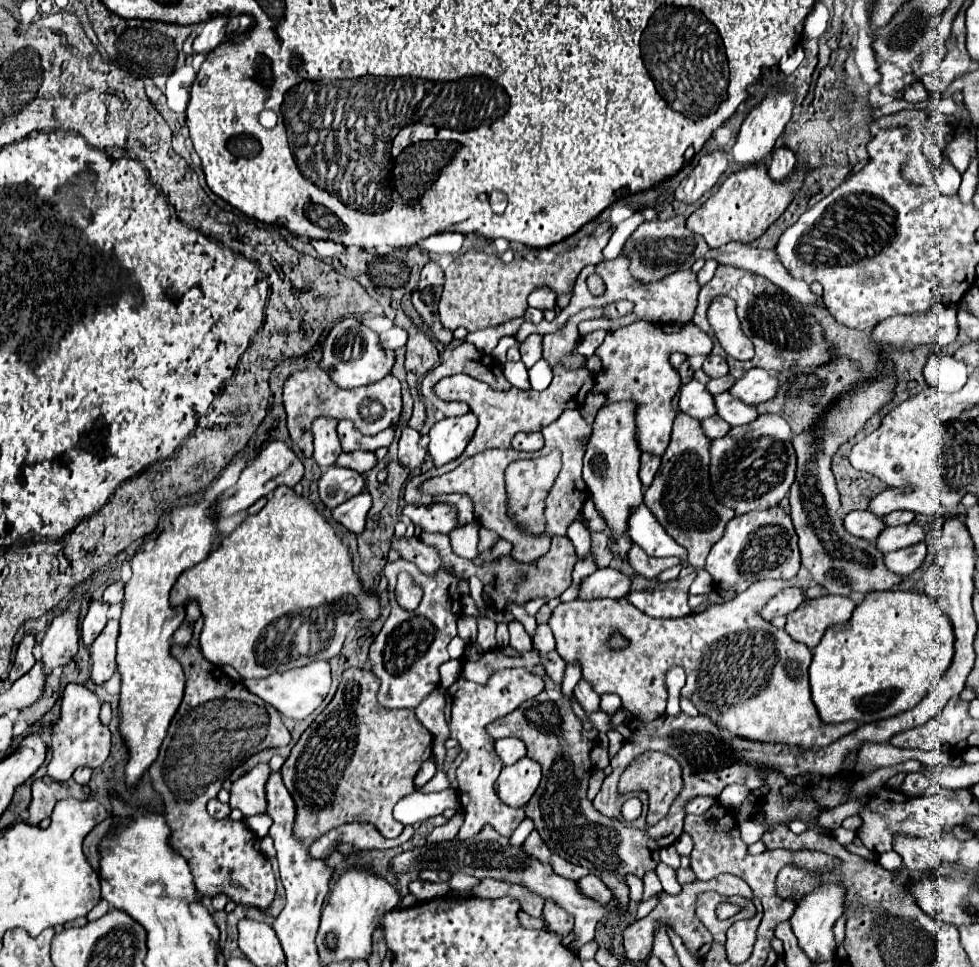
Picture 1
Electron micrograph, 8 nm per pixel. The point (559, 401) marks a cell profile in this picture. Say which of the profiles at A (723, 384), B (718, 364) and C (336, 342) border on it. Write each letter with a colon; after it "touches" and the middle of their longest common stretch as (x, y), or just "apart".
A: apart
B: apart
C: apart

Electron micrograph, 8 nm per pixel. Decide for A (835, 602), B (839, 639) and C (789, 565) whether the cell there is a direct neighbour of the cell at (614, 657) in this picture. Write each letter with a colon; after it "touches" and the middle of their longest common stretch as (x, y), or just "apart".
A: touches (797, 640)
B: touches (810, 691)
C: touches (749, 586)

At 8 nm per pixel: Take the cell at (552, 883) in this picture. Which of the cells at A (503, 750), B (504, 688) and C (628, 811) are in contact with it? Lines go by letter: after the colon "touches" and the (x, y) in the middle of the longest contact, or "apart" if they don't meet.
A: apart
B: touches (480, 831)
C: apart

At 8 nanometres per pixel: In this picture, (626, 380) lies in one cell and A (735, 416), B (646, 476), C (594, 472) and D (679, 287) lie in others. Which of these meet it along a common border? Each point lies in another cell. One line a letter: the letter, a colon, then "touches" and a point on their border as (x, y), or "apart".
A: apart
B: touches (652, 452)
C: touches (635, 418)
D: touches (635, 322)

